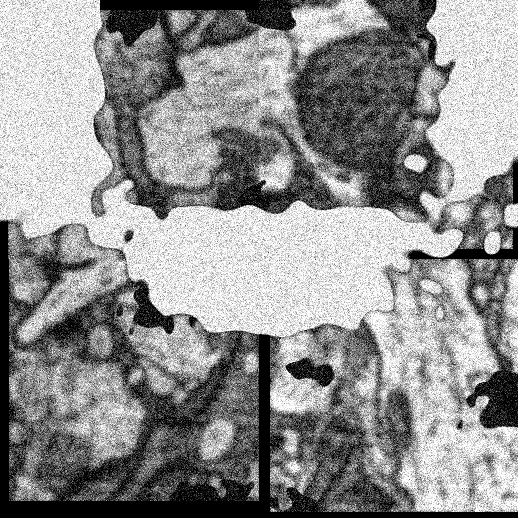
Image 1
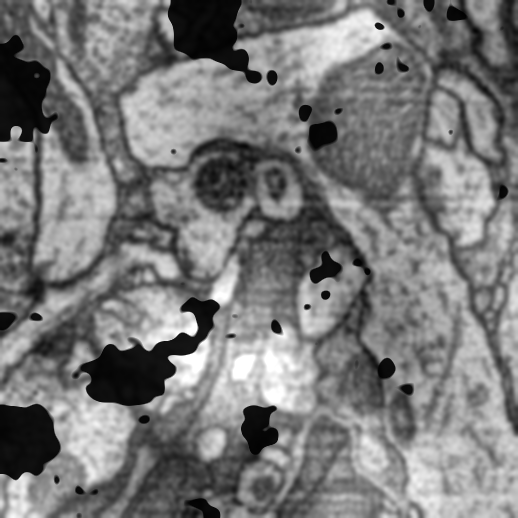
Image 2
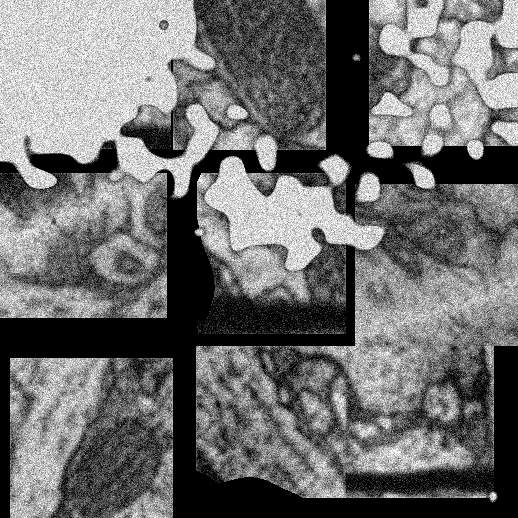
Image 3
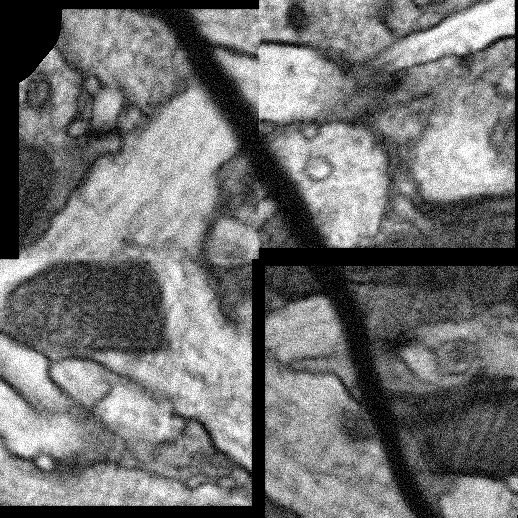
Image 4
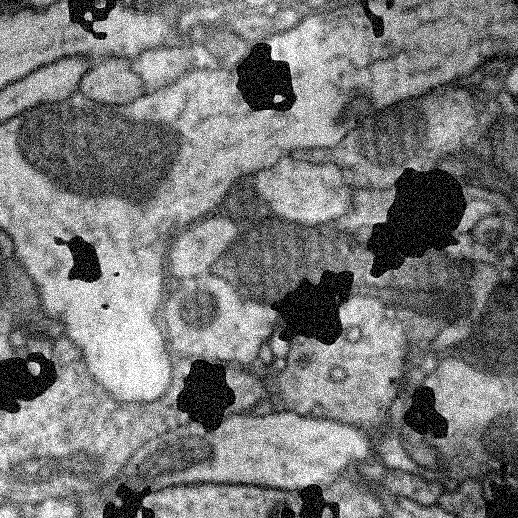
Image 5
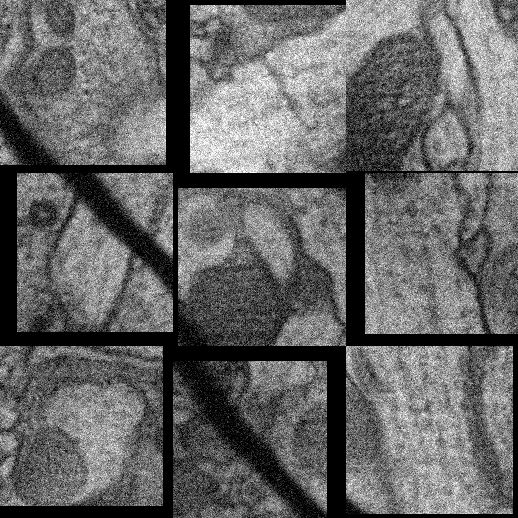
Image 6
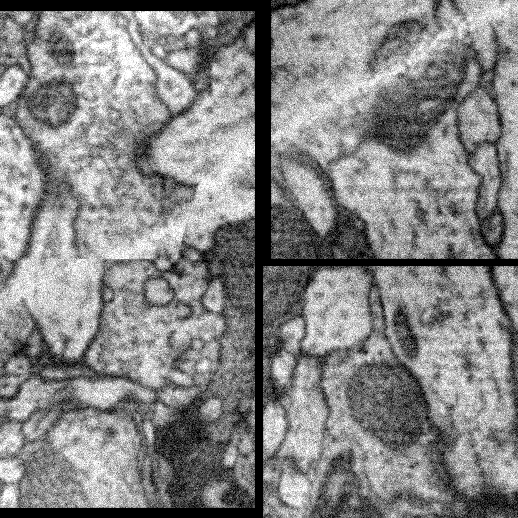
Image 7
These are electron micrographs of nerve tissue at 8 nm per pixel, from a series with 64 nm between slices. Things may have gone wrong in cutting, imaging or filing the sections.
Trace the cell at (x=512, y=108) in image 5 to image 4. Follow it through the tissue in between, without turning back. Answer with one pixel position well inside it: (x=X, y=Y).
(x=443, y=482)

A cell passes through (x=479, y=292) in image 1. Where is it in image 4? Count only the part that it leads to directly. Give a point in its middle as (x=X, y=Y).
(x=217, y=466)

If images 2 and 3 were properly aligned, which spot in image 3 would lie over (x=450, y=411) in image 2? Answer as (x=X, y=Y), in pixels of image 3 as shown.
(x=362, y=284)

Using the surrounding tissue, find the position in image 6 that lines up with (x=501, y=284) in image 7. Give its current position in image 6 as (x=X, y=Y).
(x=487, y=302)

